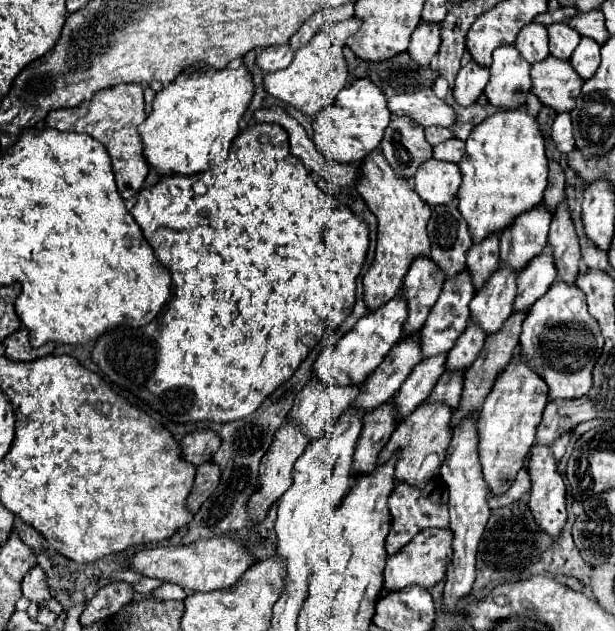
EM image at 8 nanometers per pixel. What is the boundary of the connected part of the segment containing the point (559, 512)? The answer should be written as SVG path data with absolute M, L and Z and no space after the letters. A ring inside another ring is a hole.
M534 447L528 457L528 471L530 471L530 479L532 479L528 507L530 507L538 527L542 531L546 531L554 541L558 541L562 535L562 527L568 519L568 511L566 511L566 485L564 485L560 473L556 471L556 461L552 457L552 449L550 447Z

